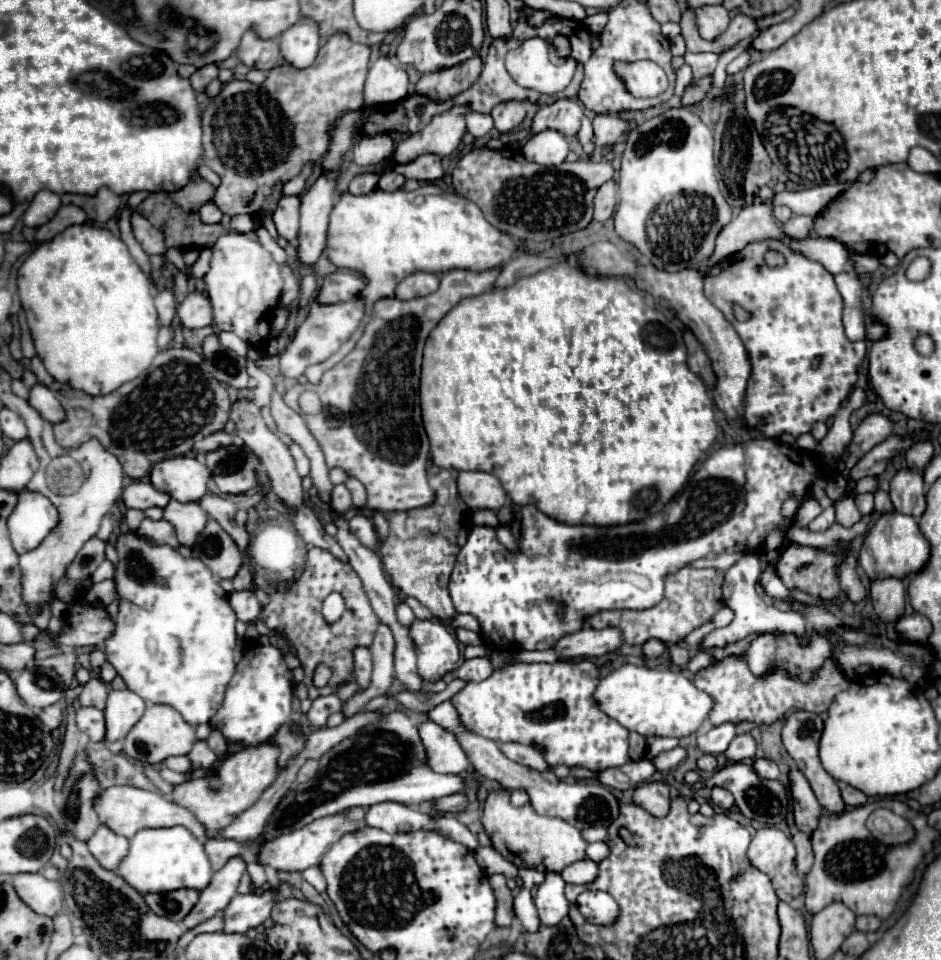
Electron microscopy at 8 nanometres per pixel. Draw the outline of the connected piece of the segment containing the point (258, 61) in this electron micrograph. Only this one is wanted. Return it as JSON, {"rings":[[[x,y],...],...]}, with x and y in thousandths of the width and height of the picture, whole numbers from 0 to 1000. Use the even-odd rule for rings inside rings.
{"rings":[[[269,31],[260,33],[252,50],[252,58],[258,67],[267,71],[277,71],[277,73],[288,73],[301,67],[301,60],[296,56],[296,42],[294,40],[279,42]]]}

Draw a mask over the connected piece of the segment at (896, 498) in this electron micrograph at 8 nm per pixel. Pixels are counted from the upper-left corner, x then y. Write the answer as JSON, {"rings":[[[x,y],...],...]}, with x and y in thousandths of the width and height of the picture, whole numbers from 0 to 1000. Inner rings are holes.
{"rings":[[[957,488],[947,498],[945,506],[951,531],[977,542],[979,535],[983,533],[983,504],[979,494],[968,488]]]}

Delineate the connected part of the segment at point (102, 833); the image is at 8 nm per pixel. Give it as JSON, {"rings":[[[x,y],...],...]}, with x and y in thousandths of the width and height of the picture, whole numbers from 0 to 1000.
{"rings":[[[107,858],[103,867],[92,875],[92,881],[109,904],[122,906],[135,890],[137,875],[133,871],[124,871],[118,863],[112,863],[112,858]]]}

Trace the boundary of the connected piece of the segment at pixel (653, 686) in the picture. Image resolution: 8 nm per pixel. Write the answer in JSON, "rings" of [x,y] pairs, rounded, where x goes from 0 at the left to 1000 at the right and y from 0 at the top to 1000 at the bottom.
{"rings":[[[664,692],[641,704],[630,721],[630,727],[647,748],[656,750],[666,760],[675,760],[685,769],[728,769],[741,763],[741,758],[747,754],[753,740],[758,738],[758,729],[749,721],[741,719],[724,700],[715,700],[711,696],[694,698],[673,692]]]}

